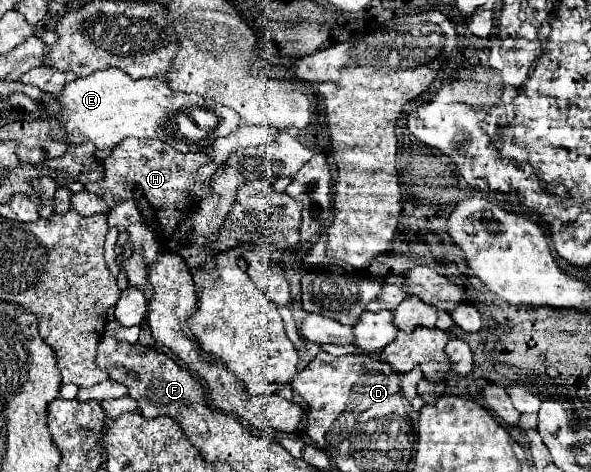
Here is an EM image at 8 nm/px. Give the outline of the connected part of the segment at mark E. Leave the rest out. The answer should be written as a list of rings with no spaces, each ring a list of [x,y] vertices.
[[[108,67],[90,77],[80,77],[56,97],[60,103],[58,115],[48,109],[50,117],[58,117],[64,125],[72,145],[84,139],[92,141],[96,149],[112,149],[126,137],[160,139],[180,153],[198,153],[212,145],[218,137],[230,135],[240,125],[240,115],[234,109],[218,105],[206,97],[174,93],[166,79],[132,79],[122,69]]]

